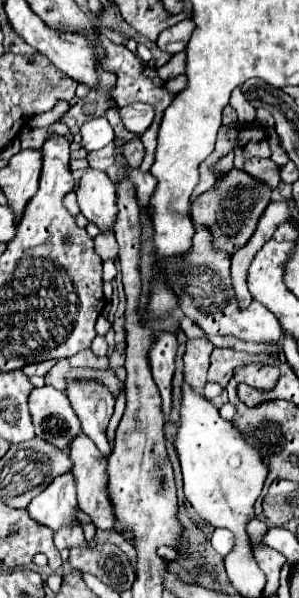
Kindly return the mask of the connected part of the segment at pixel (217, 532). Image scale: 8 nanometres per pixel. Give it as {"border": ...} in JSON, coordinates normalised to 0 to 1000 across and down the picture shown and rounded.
{"border":[[[742,881],[716,885],[716,891],[709,891],[709,915],[742,931],[756,931],[756,925],[776,918],[776,891],[763,885],[742,885]]]}

